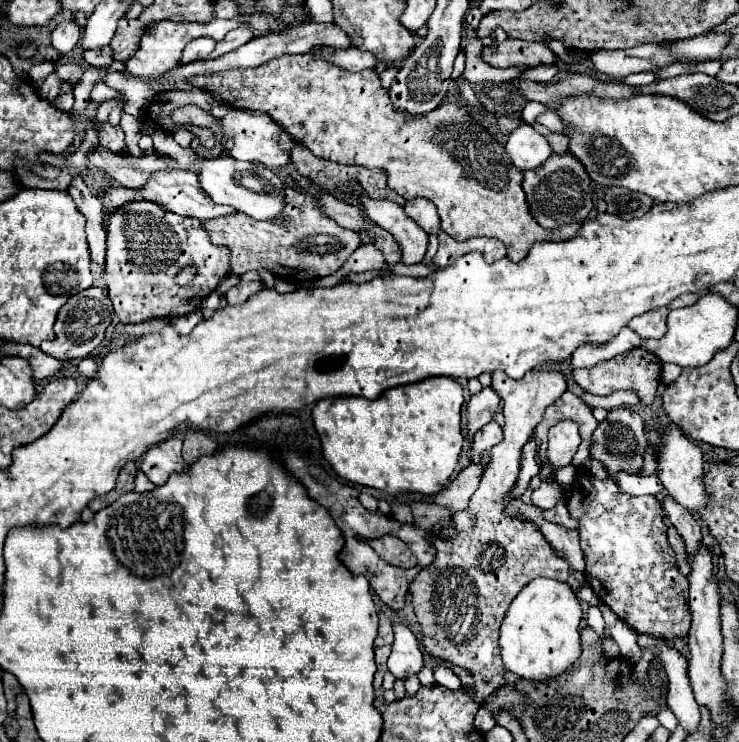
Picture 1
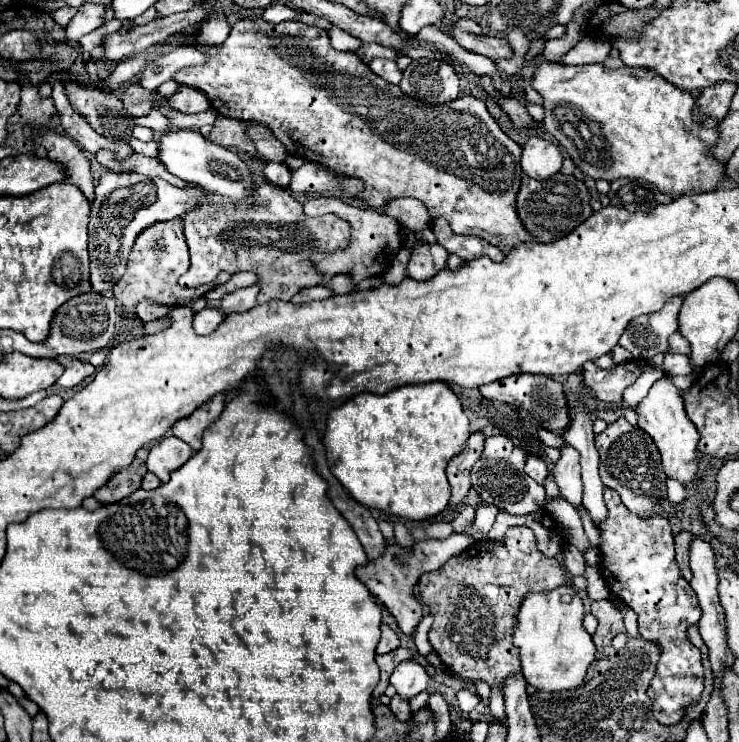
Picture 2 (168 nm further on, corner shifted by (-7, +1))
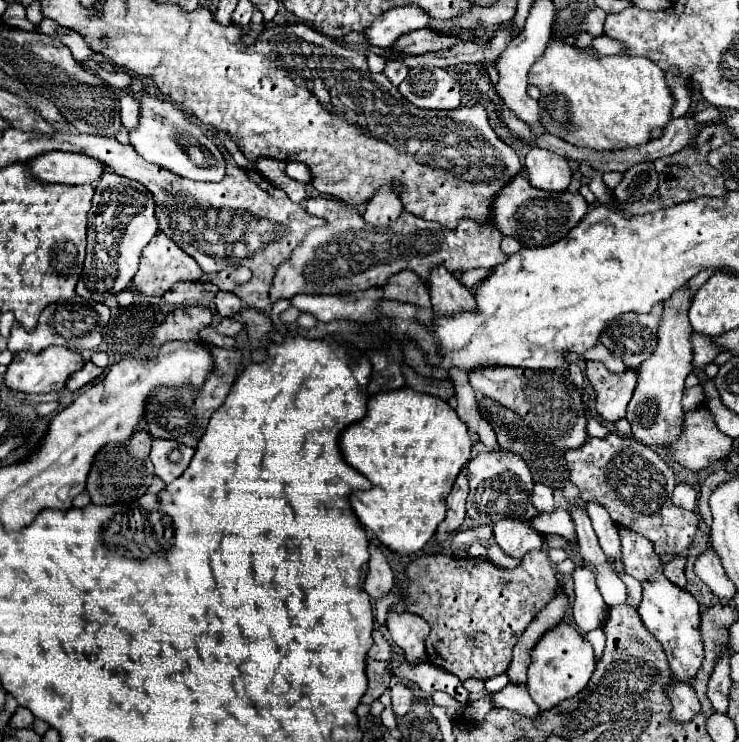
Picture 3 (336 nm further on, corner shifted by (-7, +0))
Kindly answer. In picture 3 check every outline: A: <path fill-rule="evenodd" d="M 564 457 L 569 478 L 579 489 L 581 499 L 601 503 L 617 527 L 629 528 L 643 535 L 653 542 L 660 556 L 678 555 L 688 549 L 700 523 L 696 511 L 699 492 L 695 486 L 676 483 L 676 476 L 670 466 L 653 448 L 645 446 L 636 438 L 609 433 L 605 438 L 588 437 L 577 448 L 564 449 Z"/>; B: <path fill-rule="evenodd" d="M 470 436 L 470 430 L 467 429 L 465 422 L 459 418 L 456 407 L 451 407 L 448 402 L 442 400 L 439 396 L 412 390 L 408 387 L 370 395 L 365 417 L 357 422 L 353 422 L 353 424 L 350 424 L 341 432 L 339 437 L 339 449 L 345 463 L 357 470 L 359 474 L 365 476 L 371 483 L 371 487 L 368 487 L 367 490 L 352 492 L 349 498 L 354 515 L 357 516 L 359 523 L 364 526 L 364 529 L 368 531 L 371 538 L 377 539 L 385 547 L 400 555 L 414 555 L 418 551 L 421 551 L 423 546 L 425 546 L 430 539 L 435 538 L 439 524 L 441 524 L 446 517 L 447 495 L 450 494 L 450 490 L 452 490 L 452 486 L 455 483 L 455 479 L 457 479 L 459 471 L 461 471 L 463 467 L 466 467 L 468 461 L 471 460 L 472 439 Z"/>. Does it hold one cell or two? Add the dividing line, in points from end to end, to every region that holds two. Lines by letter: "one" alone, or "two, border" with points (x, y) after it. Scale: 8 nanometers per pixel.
A: two, border (676, 483), (671, 495), (671, 501), (678, 507), (695, 511)
B: one

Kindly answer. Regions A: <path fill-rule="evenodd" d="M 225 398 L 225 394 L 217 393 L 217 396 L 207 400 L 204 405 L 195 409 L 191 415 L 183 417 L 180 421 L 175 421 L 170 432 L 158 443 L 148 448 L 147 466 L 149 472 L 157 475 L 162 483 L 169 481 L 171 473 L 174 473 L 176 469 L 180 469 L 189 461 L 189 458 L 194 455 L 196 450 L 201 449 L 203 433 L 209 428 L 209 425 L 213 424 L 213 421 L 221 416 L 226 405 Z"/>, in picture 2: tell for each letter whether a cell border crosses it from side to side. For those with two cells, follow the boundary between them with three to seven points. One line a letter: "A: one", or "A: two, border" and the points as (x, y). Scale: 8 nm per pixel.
A: two, border (169, 433), (181, 438), (195, 450)

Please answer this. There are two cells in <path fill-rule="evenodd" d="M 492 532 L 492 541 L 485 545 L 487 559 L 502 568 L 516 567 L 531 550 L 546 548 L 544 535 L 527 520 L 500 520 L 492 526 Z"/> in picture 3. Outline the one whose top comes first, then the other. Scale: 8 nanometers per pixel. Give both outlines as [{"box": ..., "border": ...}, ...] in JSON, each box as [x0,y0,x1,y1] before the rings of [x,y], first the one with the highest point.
[{"box":[492,520,546,561],"border":[[[500,520],[492,526],[492,532],[492,541],[501,547],[504,554],[520,561],[525,557],[525,554],[531,552],[531,550],[542,550],[546,548],[544,535],[542,535],[540,531],[535,530],[527,520]]]},{"box":[485,541,520,569],"border":[[[493,541],[487,543],[485,548],[487,548],[487,559],[491,560],[493,564],[499,565],[500,567],[506,569],[511,569],[520,564],[520,560],[510,558],[507,554],[504,554],[501,547]]]}]

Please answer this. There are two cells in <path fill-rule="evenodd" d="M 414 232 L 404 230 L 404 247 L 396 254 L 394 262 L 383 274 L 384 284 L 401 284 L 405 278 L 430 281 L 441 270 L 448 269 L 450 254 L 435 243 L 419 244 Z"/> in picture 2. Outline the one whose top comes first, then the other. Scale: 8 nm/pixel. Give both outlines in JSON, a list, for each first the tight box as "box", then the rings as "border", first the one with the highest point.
[{"box":[404,230,450,281],"border":[[[404,230],[404,246],[411,250],[407,264],[408,278],[430,281],[441,270],[448,269],[447,260],[450,254],[436,242],[432,245],[417,243],[415,236],[414,232]]]},{"box":[383,247,410,286],"border":[[[402,247],[399,253],[396,254],[394,262],[389,270],[383,274],[384,284],[394,286],[401,284],[405,278],[408,278],[407,264],[410,260],[410,254],[410,248]]]}]

